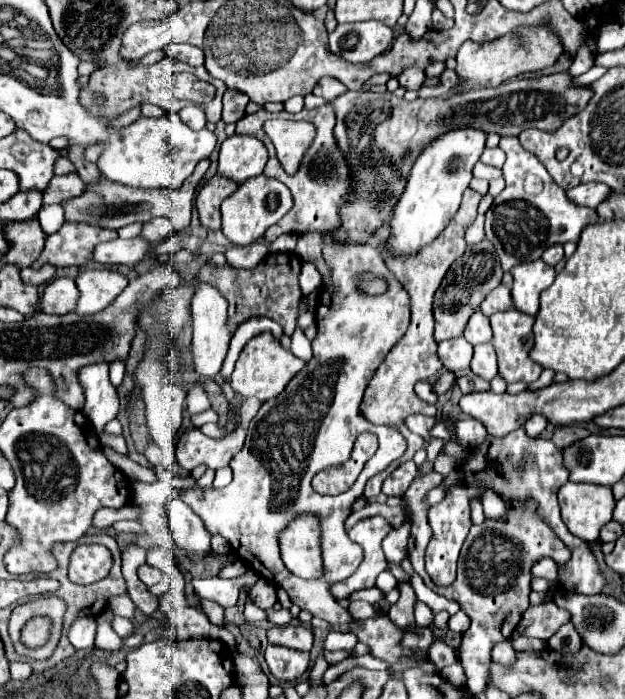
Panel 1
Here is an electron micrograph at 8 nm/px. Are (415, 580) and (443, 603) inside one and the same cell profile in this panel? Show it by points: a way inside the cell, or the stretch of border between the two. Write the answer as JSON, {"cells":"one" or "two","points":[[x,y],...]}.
{"cells":"one","points":[[417,584]]}

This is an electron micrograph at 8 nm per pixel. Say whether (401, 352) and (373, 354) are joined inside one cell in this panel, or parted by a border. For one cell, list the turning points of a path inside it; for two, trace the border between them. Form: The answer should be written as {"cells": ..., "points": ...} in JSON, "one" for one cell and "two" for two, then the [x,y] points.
{"cells":"two","points":[[363,400],[365,390],[377,368],[384,362],[391,348],[405,335],[410,324],[409,295],[392,273]]}

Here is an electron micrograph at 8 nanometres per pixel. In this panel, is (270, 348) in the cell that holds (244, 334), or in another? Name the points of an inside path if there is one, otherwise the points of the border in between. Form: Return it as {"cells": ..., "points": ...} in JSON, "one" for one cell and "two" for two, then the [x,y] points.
{"cells":"two","points":[[230,379],[242,349],[251,338],[254,338],[257,334],[269,331],[276,339],[279,339]]}

